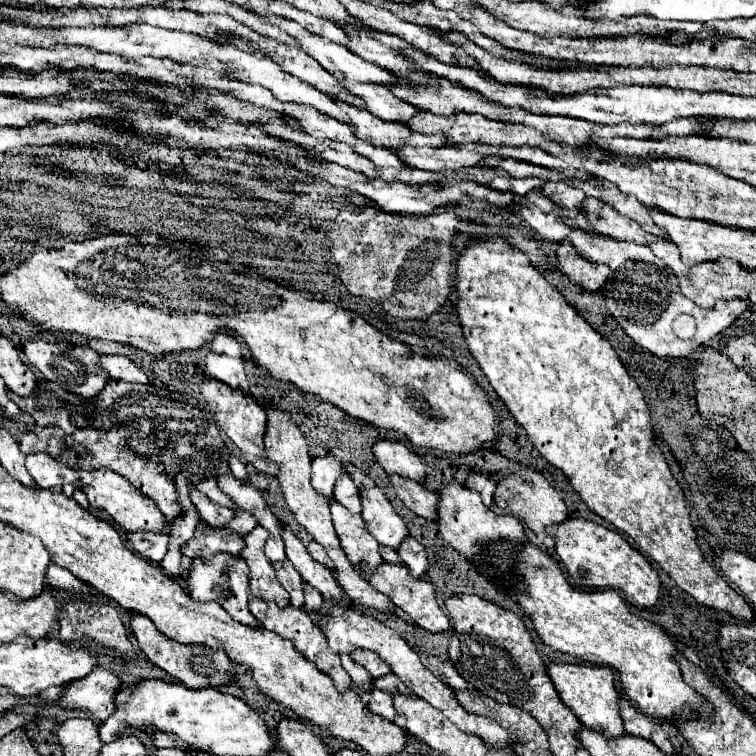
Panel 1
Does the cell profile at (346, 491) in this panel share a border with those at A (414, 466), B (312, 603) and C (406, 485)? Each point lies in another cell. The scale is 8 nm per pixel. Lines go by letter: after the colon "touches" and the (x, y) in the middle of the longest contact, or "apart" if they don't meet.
A: apart
B: apart
C: apart

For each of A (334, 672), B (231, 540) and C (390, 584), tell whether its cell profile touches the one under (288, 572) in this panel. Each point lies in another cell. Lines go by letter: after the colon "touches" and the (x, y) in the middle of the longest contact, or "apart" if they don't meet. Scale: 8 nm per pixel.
A: touches (296, 606)
B: apart
C: apart

